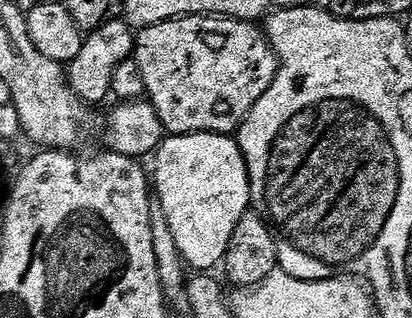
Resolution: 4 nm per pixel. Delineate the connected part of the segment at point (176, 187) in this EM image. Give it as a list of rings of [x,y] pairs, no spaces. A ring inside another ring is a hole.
[[[219,132],[169,135],[161,140],[154,159],[154,196],[165,211],[180,259],[189,269],[212,268],[215,264],[217,267],[224,259],[234,226],[238,226],[252,203],[239,145],[231,135]],[[172,152],[180,152],[180,156],[172,156]]]

